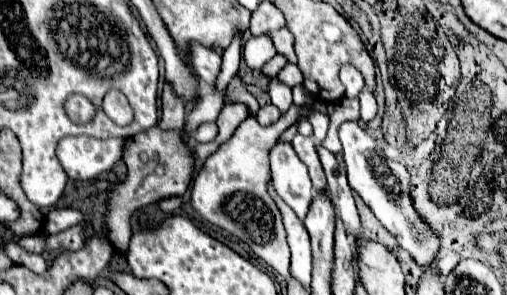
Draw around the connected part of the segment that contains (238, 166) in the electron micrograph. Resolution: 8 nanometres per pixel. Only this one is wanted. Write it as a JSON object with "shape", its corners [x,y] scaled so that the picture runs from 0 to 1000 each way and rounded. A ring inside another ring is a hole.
{"shape":[[[578,353],[562,393],[554,393],[538,427],[519,434],[503,400],[479,407],[479,420],[464,441],[452,481],[436,488],[428,515],[420,515],[400,569],[381,603],[381,705],[396,725],[404,753],[416,753],[471,814],[487,807],[495,847],[538,908],[542,929],[570,942],[570,834],[562,814],[562,780],[554,759],[554,725],[542,685],[527,658],[531,610],[531,508],[542,495],[546,468],[558,447],[558,420],[574,427],[590,400],[609,393],[609,359]]]}

